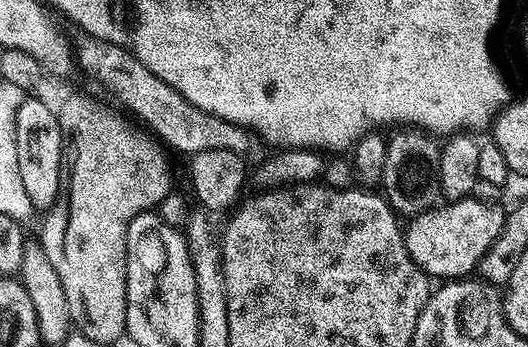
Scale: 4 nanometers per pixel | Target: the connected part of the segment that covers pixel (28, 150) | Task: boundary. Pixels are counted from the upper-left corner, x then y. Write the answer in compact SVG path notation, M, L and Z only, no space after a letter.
M26 98L18 110L16 123L16 137L18 138L18 174L22 177L22 186L26 190L26 198L30 198L33 209L48 208L56 199L62 196L62 172L60 176L60 159L66 156L66 137L60 130L60 118L48 104L40 100Z

